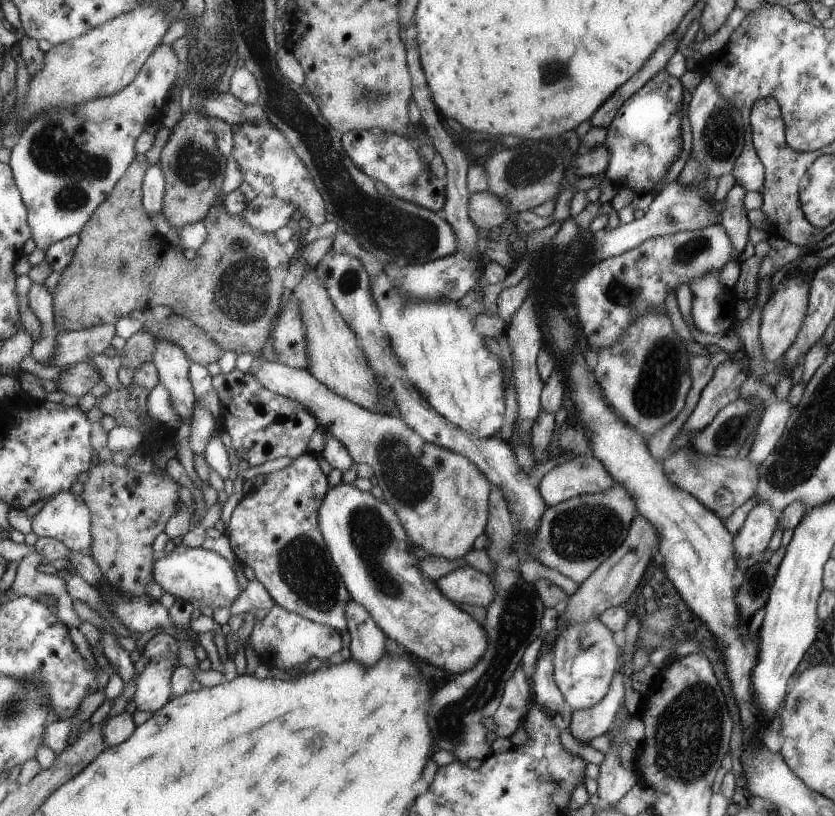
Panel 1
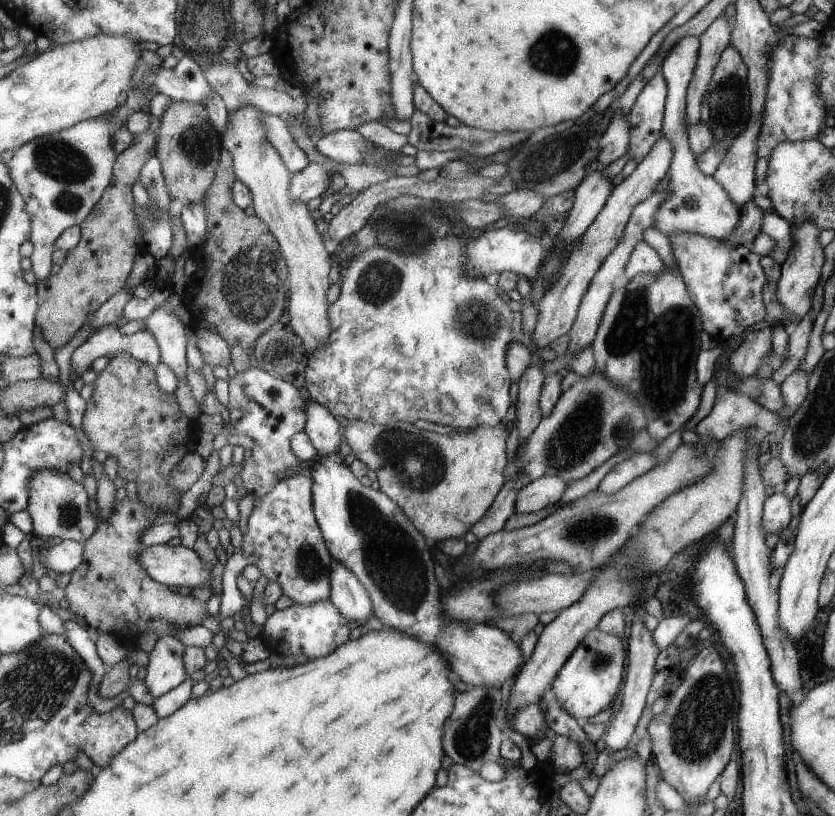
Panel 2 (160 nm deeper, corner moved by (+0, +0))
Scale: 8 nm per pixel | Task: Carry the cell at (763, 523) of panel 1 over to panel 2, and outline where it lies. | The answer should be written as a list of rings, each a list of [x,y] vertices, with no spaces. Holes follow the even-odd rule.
[[[781,489],[775,490],[762,504],[762,529],[764,534],[775,534],[789,524],[791,517],[790,500]]]

